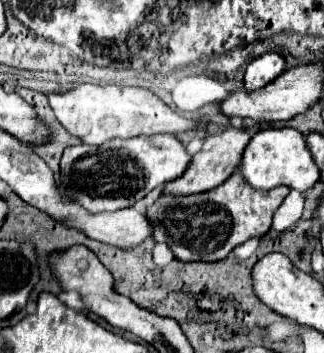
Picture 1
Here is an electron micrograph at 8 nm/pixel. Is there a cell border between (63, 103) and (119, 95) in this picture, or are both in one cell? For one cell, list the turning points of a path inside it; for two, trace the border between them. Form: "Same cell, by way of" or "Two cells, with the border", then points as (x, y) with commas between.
Same cell, by way of (91, 104)

